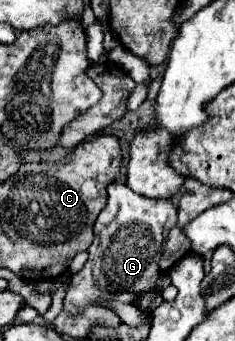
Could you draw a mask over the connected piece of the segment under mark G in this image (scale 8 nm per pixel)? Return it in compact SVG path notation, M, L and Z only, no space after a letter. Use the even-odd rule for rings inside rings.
M112 182L108 186L108 204L94 224L94 242L88 250L88 262L72 276L72 284L64 298L64 310L78 314L86 304L92 304L100 298L132 304L136 300L136 292L128 288L156 288L162 244L166 232L174 224L176 208L170 198L144 198L134 194L126 184Z

